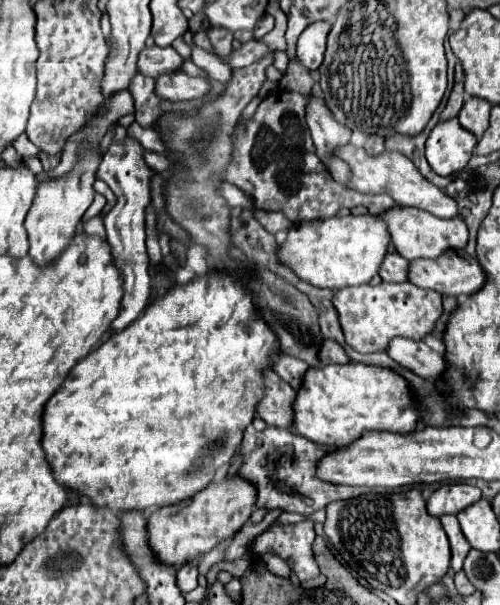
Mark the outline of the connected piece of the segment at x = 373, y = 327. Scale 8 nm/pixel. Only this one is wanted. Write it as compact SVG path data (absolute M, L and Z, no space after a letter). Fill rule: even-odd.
M409 281L343 287L333 295L333 307L339 315L343 335L347 335L347 345L359 353L385 351L393 337L421 341L431 333L443 313L441 295L437 291L415 287Z

